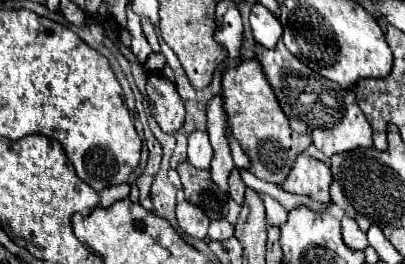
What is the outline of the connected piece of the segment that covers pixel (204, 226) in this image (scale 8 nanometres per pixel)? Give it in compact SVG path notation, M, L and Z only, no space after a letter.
M182 201L182 203L176 205L176 219L178 219L180 229L186 235L192 235L192 237L198 237L198 239L206 237L210 221L200 207L196 207L188 201Z

